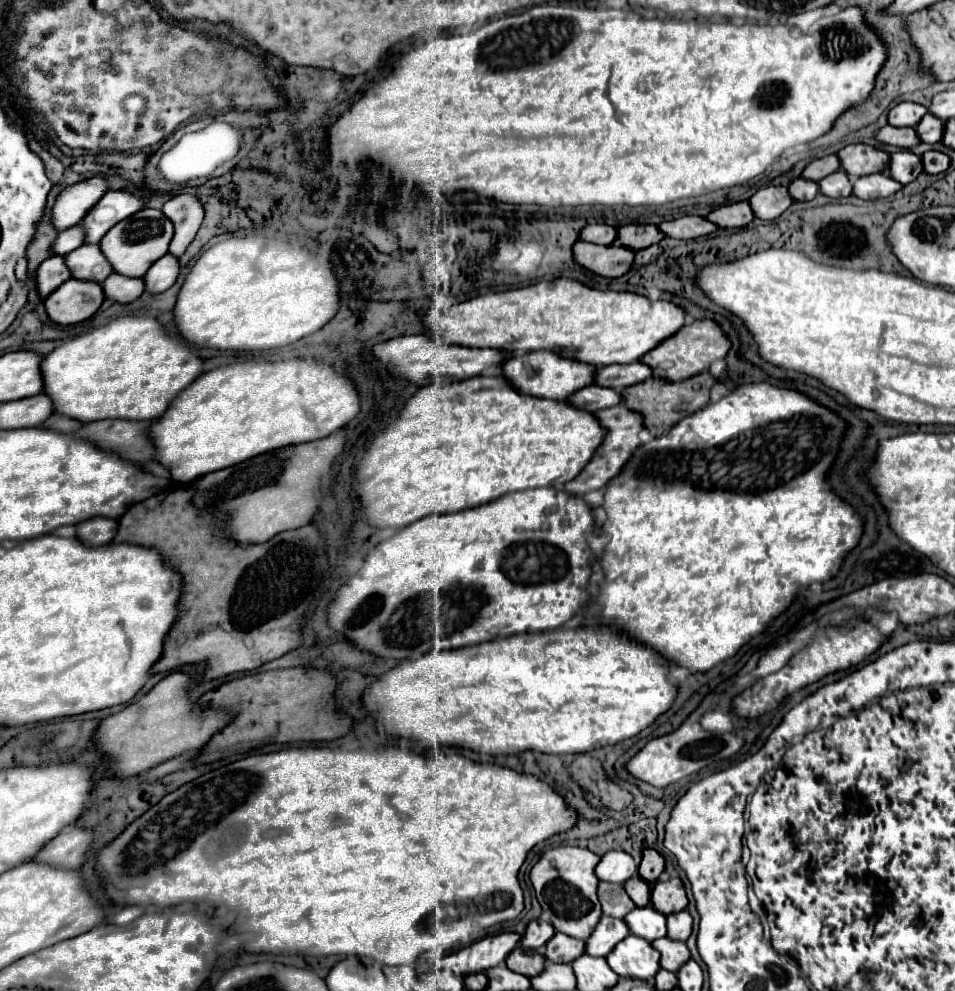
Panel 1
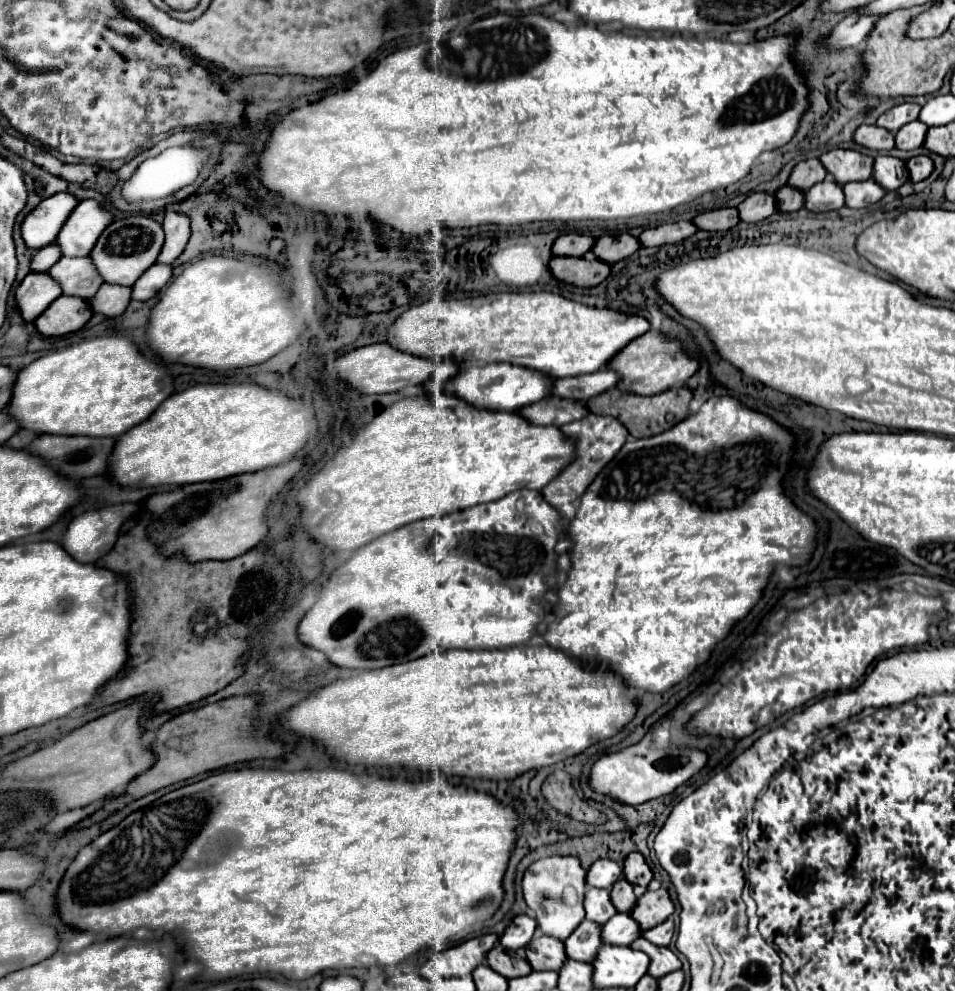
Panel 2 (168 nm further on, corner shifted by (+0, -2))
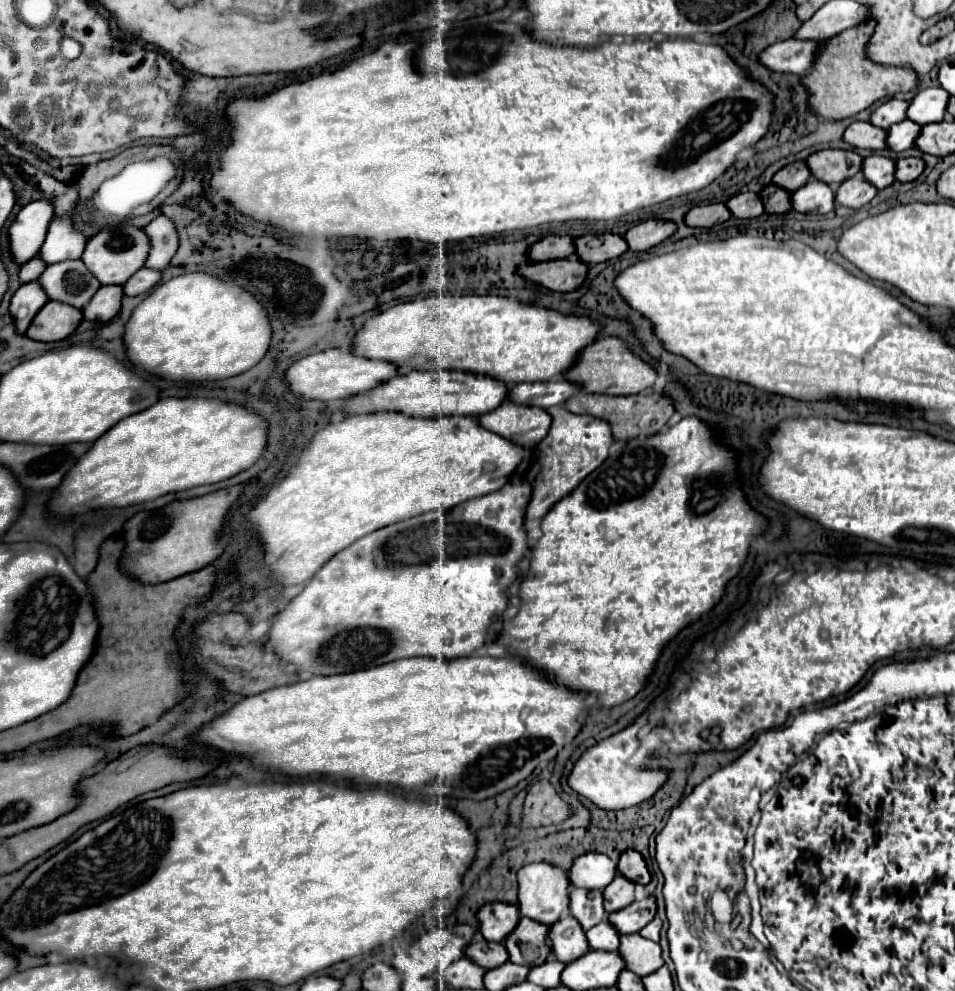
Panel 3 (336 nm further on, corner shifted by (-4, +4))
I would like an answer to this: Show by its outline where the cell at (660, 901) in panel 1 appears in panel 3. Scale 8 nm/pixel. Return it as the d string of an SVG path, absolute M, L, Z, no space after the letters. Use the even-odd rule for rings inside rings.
M646 897L642 901L634 901L632 905L616 913L610 913L608 921L610 925L614 925L614 929L618 929L620 935L626 935L626 933L638 933L646 923L652 921L654 915L656 915L654 897Z

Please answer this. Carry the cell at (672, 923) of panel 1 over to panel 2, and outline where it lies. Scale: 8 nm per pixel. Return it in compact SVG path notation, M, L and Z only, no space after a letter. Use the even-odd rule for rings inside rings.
M666 919L664 923L656 925L654 929L644 931L644 937L648 941L652 941L654 945L670 945L672 935L674 935L674 921L672 919Z

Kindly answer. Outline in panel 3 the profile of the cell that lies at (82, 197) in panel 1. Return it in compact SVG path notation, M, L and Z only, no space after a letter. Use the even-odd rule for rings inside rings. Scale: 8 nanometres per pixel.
M32 201L20 209L8 227L10 253L18 265L34 259L46 239L54 209L50 201Z

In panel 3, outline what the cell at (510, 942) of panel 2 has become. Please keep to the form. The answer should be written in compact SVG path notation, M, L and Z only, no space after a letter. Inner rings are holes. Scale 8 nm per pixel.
M484 903L478 911L478 933L486 939L486 941L504 941L508 933L514 931L514 927L518 925L518 907L516 905L508 905L508 903Z

